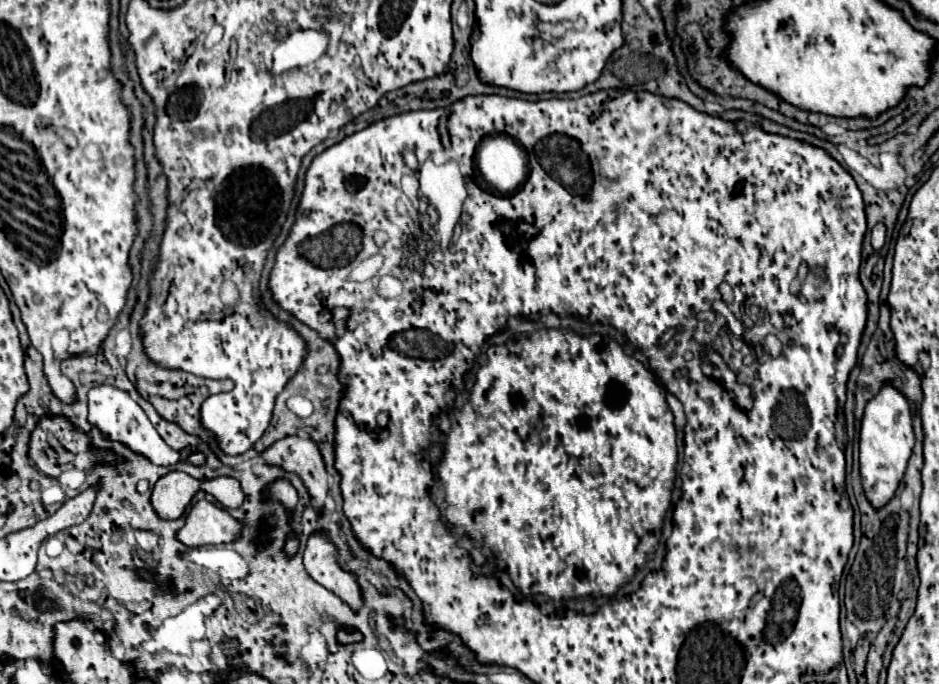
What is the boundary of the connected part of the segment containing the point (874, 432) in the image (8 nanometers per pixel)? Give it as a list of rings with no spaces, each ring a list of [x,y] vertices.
[[[886,384],[868,404],[860,428],[860,478],[864,494],[874,508],[882,508],[892,500],[914,446],[912,412],[908,400],[890,384]]]

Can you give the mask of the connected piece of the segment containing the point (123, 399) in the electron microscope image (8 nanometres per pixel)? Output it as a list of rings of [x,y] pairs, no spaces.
[[[96,386],[88,392],[88,422],[96,426],[108,440],[122,442],[134,454],[148,458],[156,466],[172,466],[178,462],[178,452],[164,444],[160,434],[150,424],[144,410],[124,392],[114,386]]]

